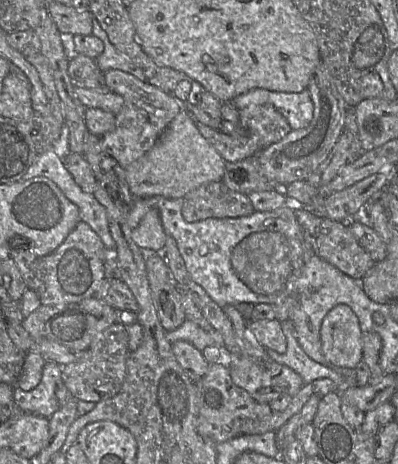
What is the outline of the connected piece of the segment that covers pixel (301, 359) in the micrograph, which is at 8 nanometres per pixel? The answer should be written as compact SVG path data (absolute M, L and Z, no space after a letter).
M285 320L280 324L286 339L286 350L284 353L278 353L273 349L266 349L270 358L297 372L302 377L304 384L318 378L329 378L335 382L338 389L343 388L345 380L339 373L316 362L304 352L295 336L293 323Z

